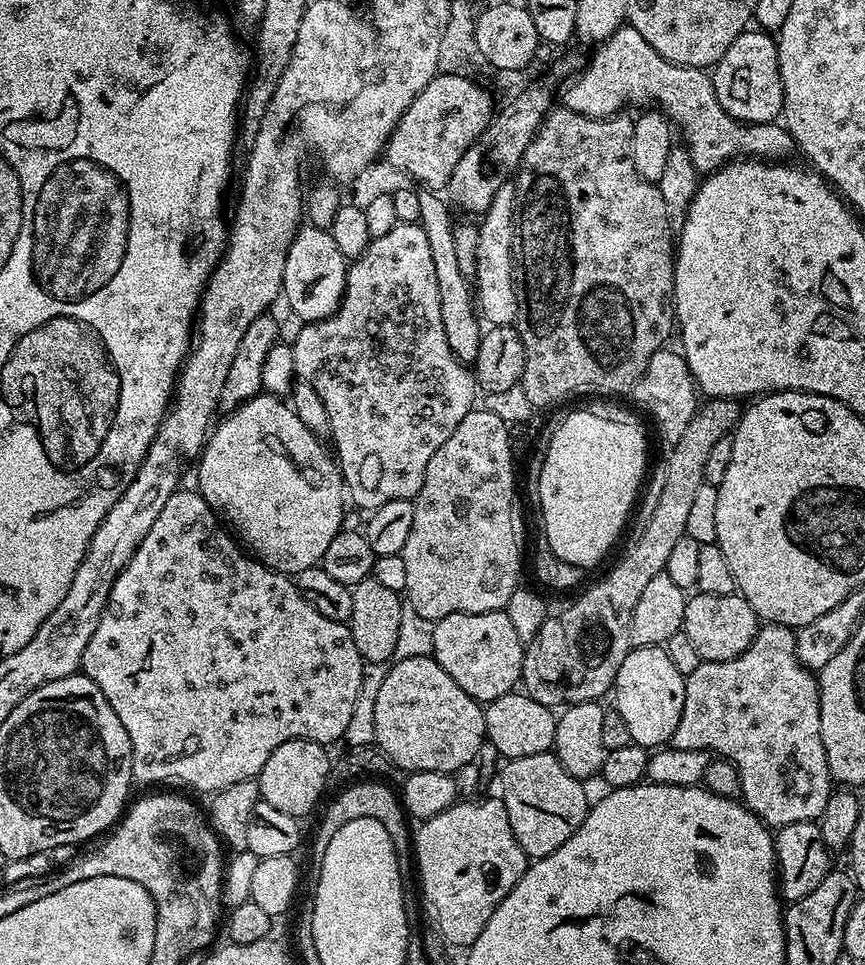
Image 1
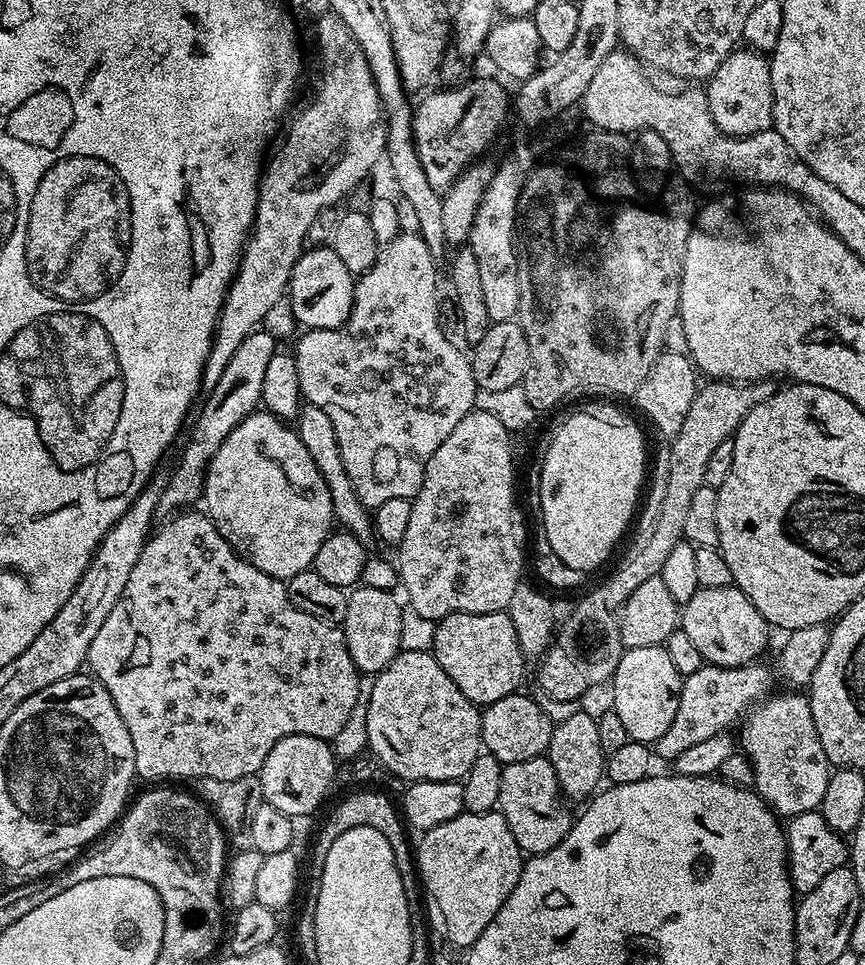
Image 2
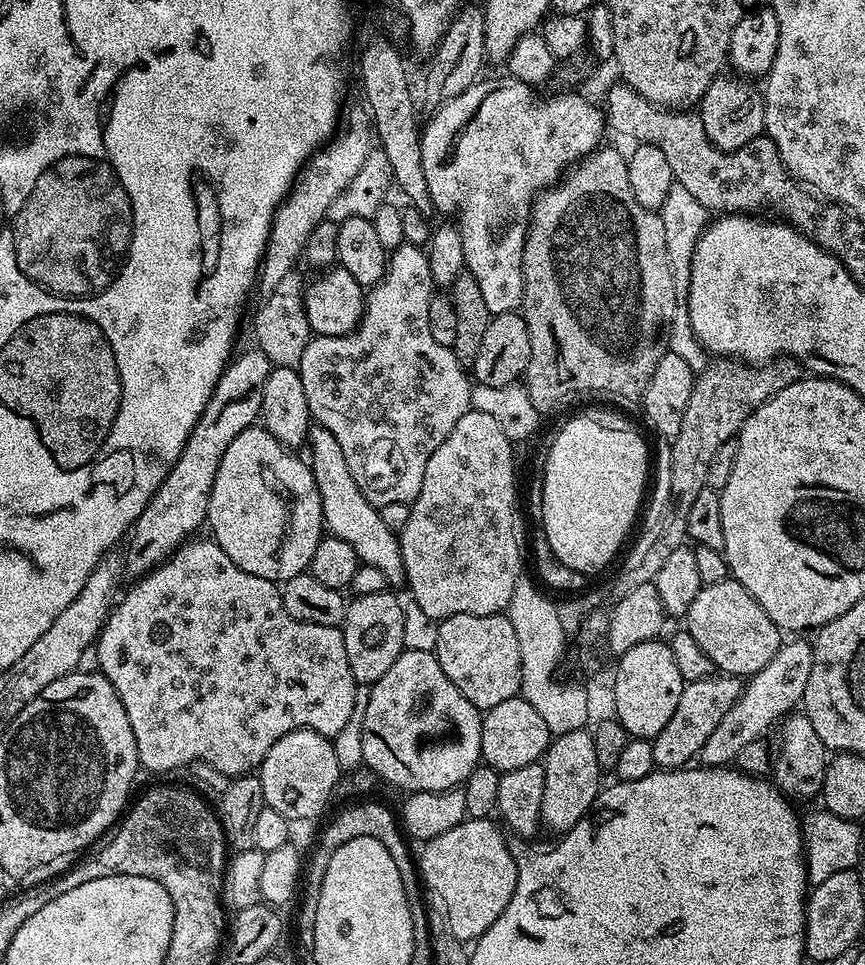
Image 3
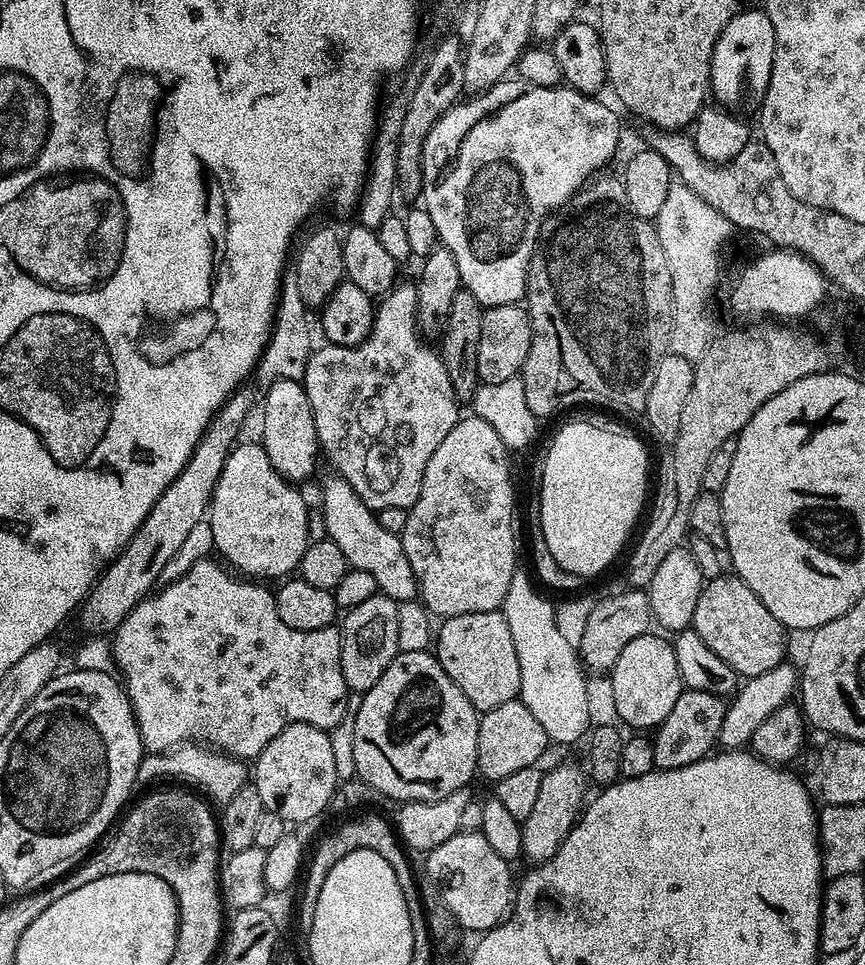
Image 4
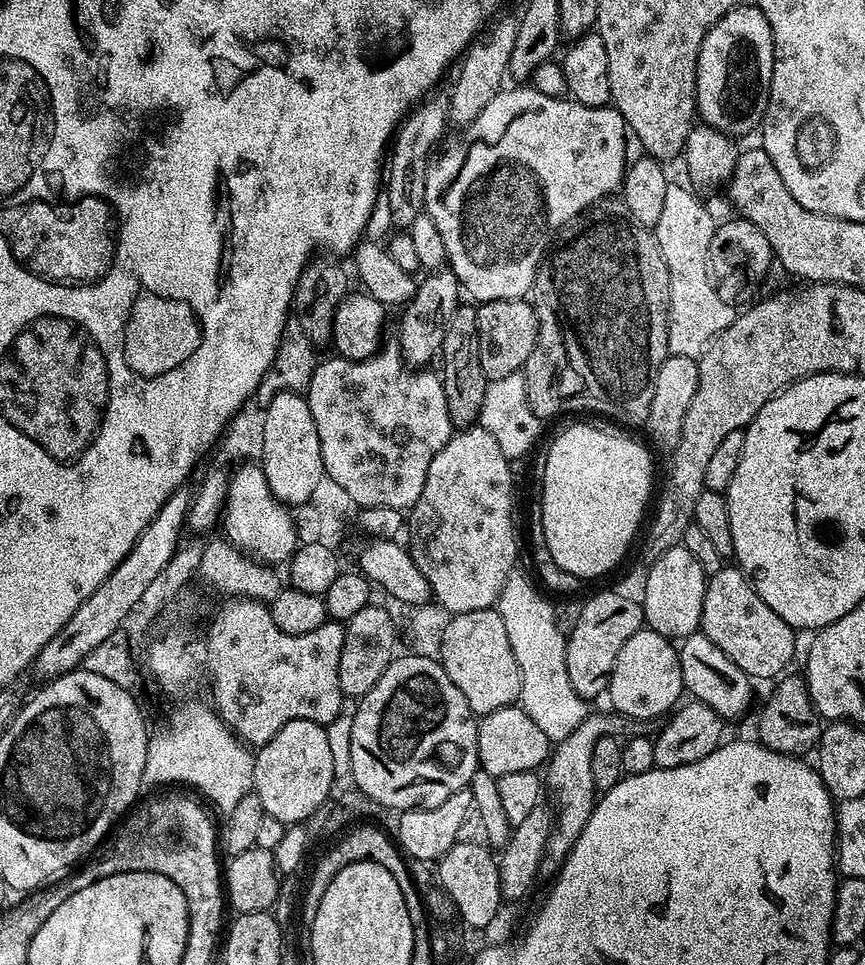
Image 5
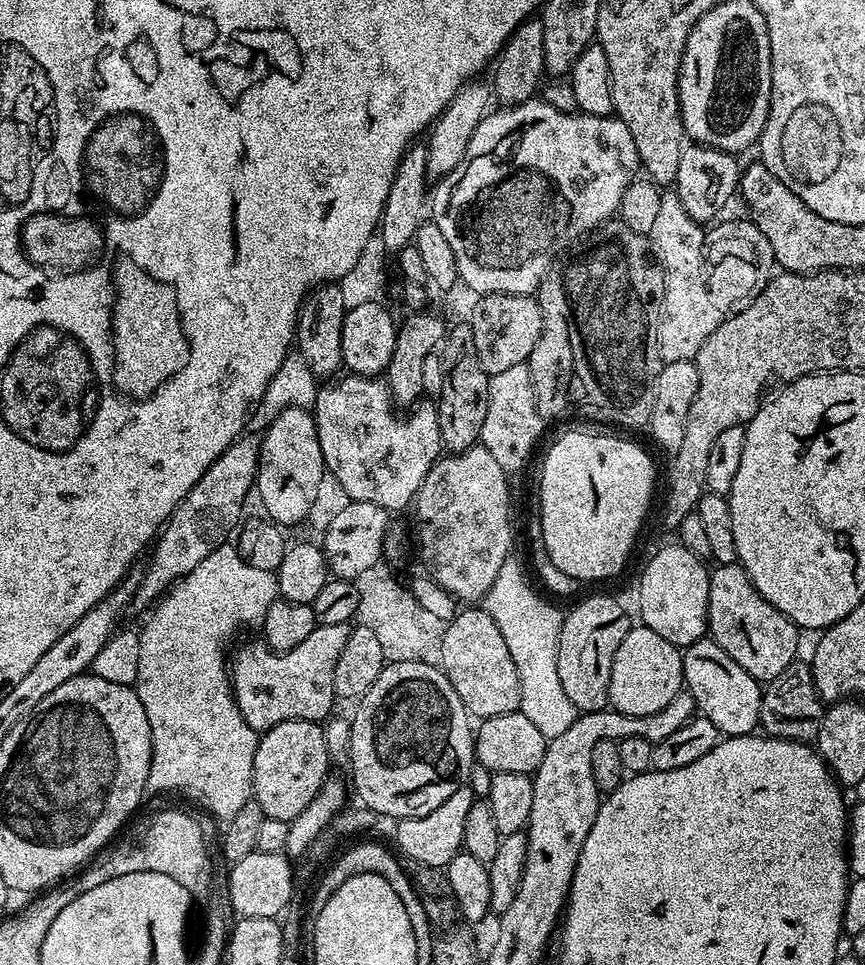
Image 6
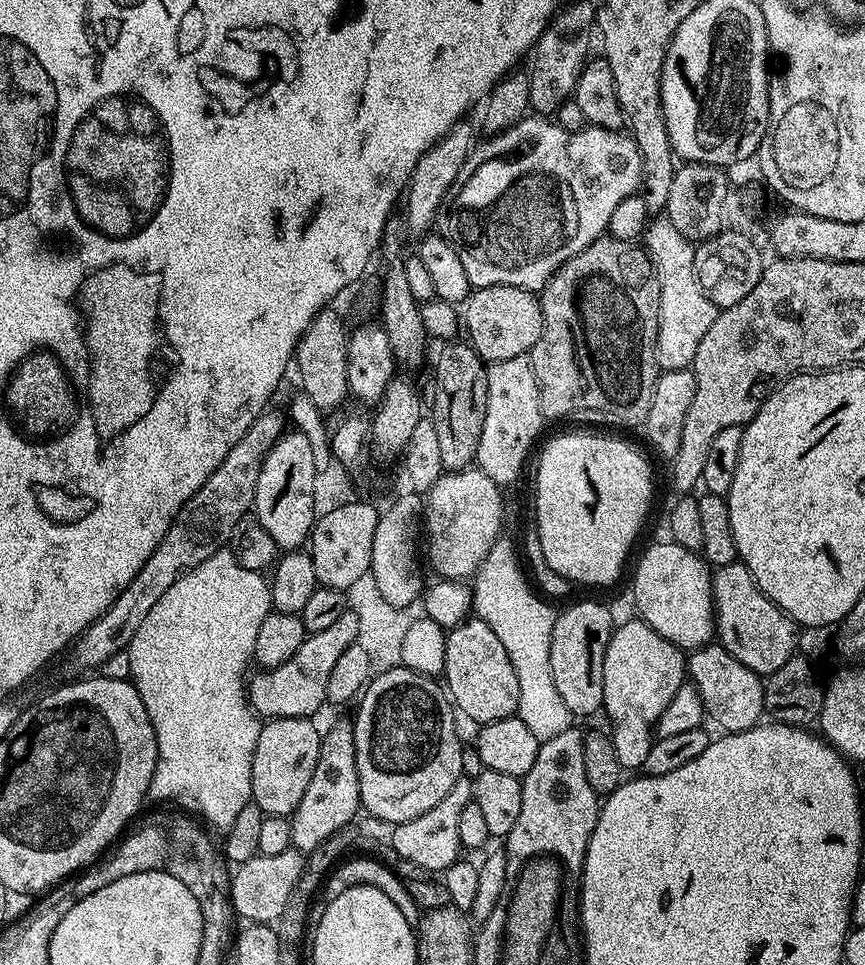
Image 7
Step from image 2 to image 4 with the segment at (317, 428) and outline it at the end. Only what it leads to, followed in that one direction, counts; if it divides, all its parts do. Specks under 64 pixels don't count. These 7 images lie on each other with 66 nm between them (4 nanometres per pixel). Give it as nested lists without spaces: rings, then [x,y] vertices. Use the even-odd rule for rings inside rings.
[[[331,475],[325,478],[320,488],[320,512],[324,515],[327,539],[332,540],[342,554],[346,554],[349,568],[366,570],[366,574],[373,575],[377,589],[383,595],[397,602],[417,599],[416,579],[410,570],[406,550],[402,550],[399,535],[382,526],[379,515],[368,508],[362,498],[358,498],[354,486],[350,486],[344,476]]]

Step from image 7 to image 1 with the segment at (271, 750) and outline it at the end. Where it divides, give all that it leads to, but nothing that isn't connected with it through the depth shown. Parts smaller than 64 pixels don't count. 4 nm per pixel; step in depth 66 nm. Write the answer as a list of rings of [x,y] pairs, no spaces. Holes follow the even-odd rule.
[[[309,740],[282,742],[282,746],[274,749],[270,758],[266,758],[266,766],[262,766],[260,771],[260,798],[270,806],[282,810],[282,814],[304,818],[328,788],[328,752],[329,749],[325,745]]]

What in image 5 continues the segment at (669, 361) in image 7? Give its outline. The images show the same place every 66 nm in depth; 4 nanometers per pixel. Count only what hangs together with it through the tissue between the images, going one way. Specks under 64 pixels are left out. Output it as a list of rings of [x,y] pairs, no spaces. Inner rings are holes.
[[[676,182],[669,183],[654,235],[670,274],[668,351],[673,356],[699,357],[720,332],[726,330],[726,326],[736,321],[738,312],[737,309],[732,309],[734,307],[731,303],[722,299],[710,271],[708,251],[718,220],[712,217],[711,210],[691,192],[693,189],[688,188],[683,188]]]

